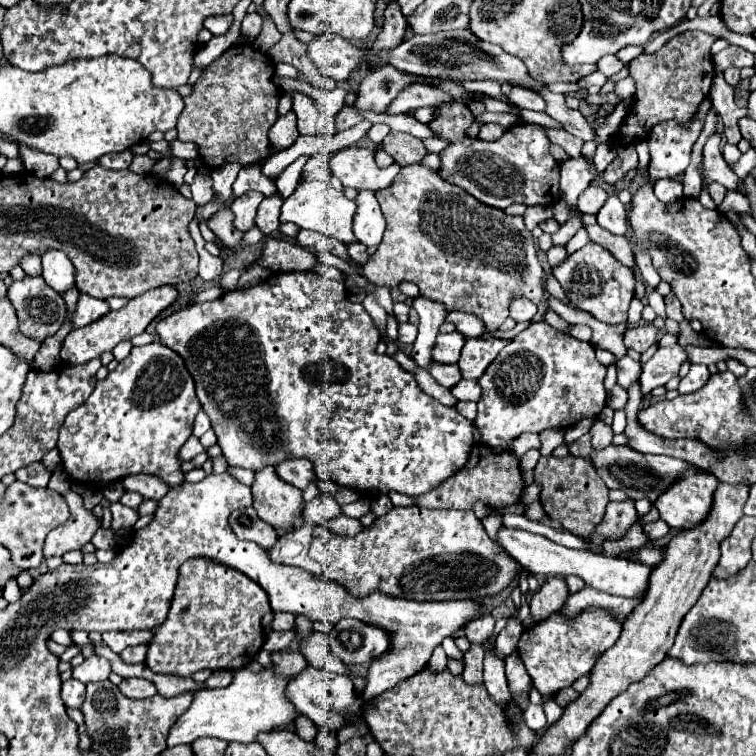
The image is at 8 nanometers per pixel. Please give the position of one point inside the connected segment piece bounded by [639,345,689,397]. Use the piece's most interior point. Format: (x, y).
(664, 365)

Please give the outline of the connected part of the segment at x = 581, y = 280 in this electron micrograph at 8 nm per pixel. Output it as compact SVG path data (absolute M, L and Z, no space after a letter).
M589 243L583 249L575 251L559 267L553 269L553 275L561 283L567 299L581 311L587 311L589 315L593 315L597 321L603 321L609 325L627 321L627 309L635 295L635 291L633 291L635 277L625 265L621 265L601 245Z

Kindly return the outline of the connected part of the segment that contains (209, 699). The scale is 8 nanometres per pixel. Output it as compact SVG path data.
M265 649L259 653L259 663L261 663L259 673L253 673L247 667L235 671L231 685L225 689L197 691L191 707L171 727L167 747L175 747L179 743L193 743L199 737L217 737L223 741L237 741L247 745L257 741L259 733L289 727L299 717L299 711L285 695L287 683L293 677L277 677L271 655Z

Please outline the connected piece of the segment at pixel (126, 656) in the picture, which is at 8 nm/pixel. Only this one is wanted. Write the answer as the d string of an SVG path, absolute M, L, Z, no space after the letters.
M135 645L135 647L127 647L121 651L121 659L125 663L143 663L145 661L145 653L147 653L147 645Z

